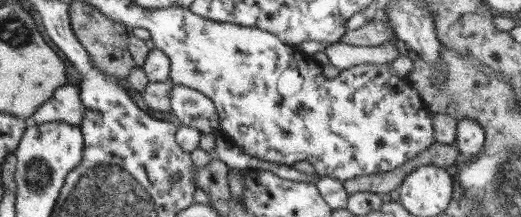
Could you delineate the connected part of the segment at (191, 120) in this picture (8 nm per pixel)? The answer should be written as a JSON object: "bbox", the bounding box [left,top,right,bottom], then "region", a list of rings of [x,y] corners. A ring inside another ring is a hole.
{"bbox":[168,84,219,133],"region":[[[172,84],[168,111],[181,125],[195,128],[200,133],[215,133],[219,129],[219,116],[213,103],[195,89]]]}

